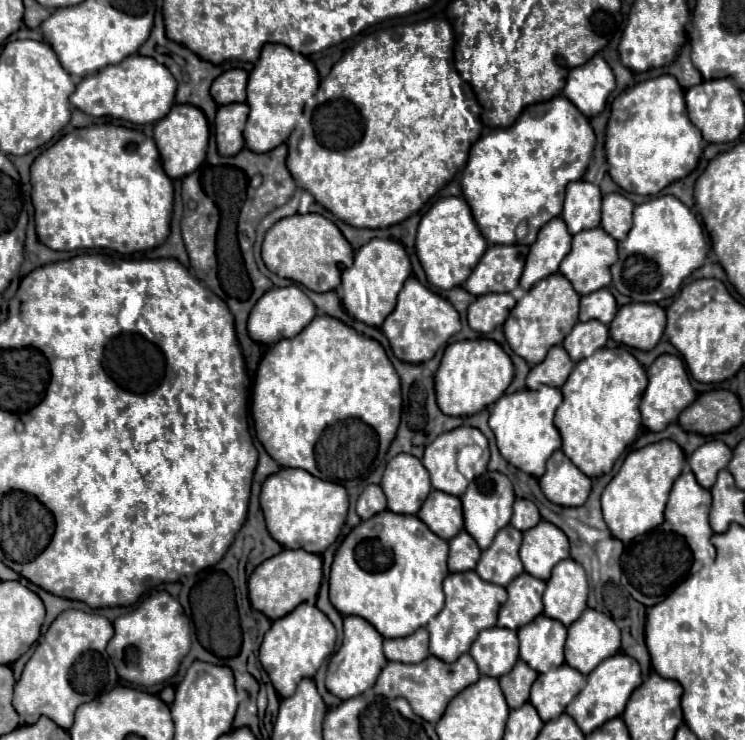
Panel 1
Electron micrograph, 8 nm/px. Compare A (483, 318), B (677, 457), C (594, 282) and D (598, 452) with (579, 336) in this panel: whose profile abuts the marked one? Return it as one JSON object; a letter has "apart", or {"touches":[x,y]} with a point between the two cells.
{"A":"apart","B":"apart","C":"apart","D":{"touches":[590,356]}}

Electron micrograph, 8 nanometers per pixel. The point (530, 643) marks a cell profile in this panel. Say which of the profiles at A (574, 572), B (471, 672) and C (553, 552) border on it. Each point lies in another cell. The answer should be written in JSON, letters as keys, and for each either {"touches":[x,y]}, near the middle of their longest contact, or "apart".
{"A":{"touches":[555,620]},"B":"apart","C":"apart"}

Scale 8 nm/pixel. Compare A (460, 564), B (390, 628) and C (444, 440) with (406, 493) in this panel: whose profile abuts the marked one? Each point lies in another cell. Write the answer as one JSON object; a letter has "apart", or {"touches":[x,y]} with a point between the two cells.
{"A":"apart","B":{"touches":[400,513]},"C":{"touches":[427,472]}}

